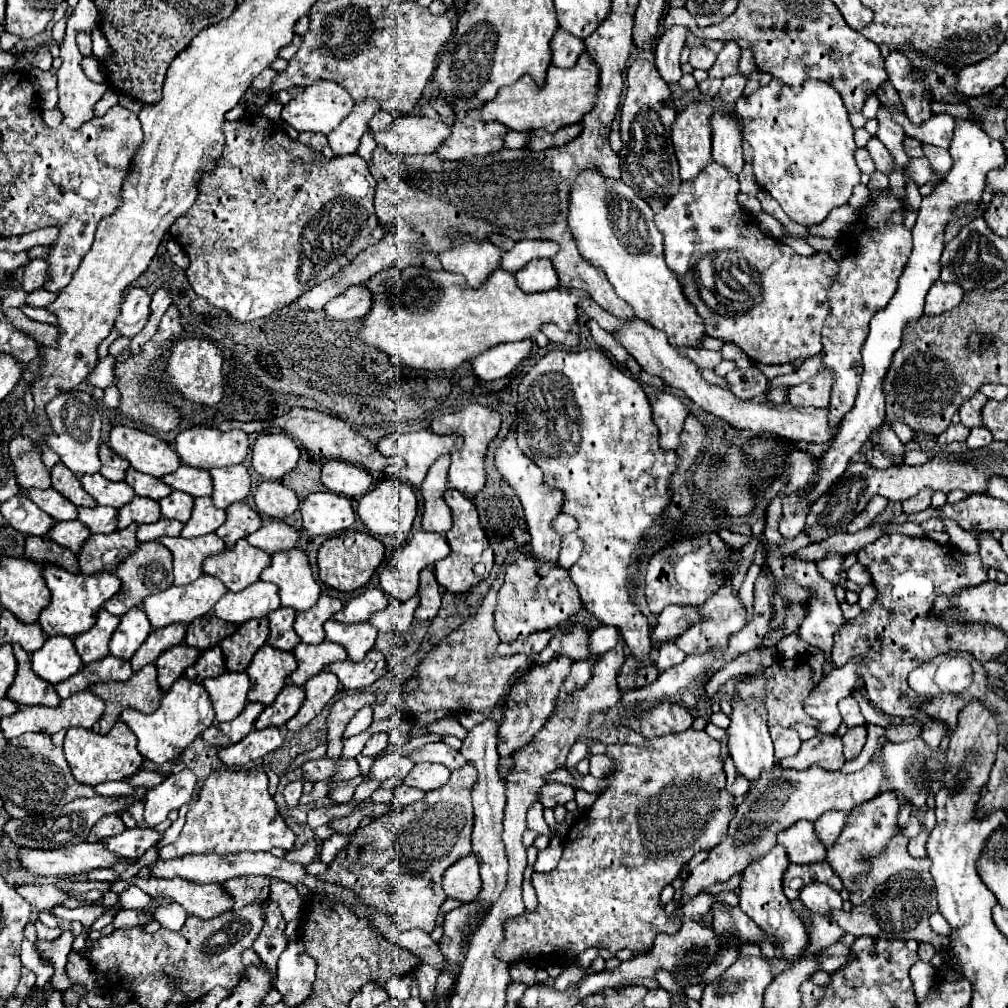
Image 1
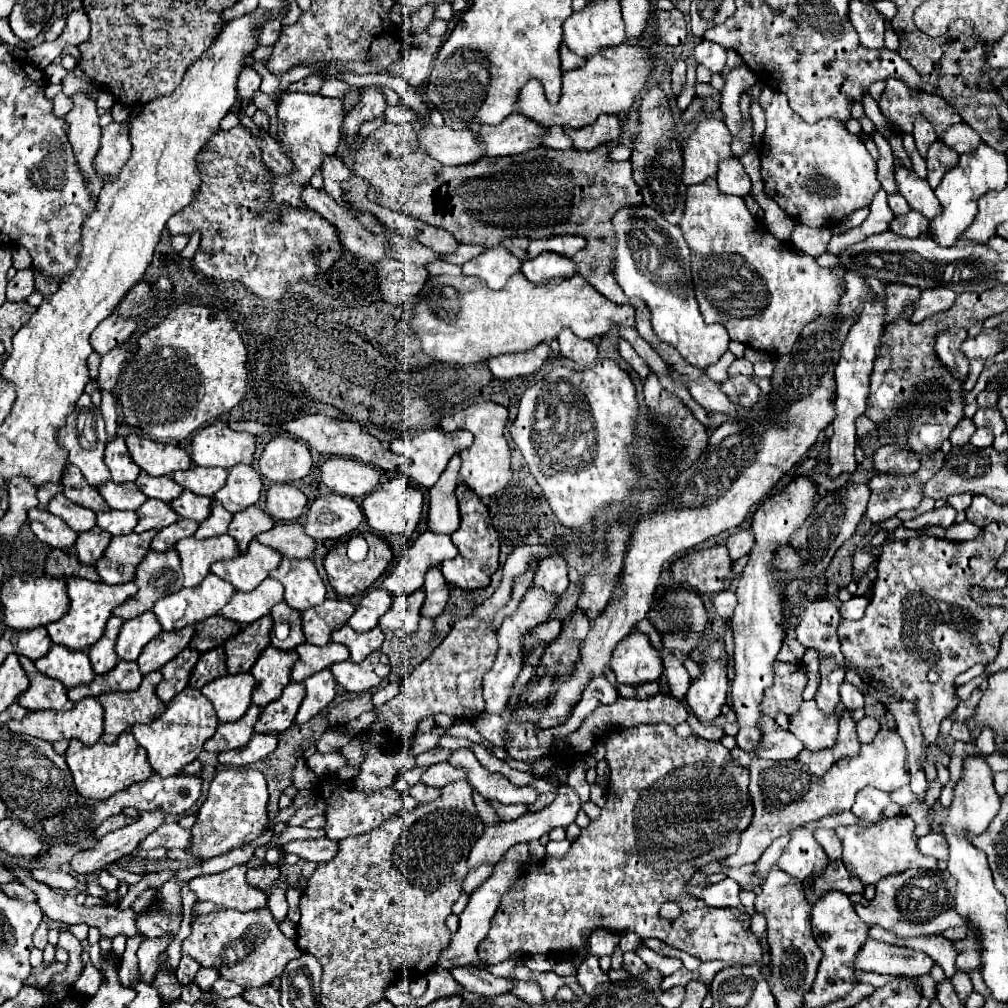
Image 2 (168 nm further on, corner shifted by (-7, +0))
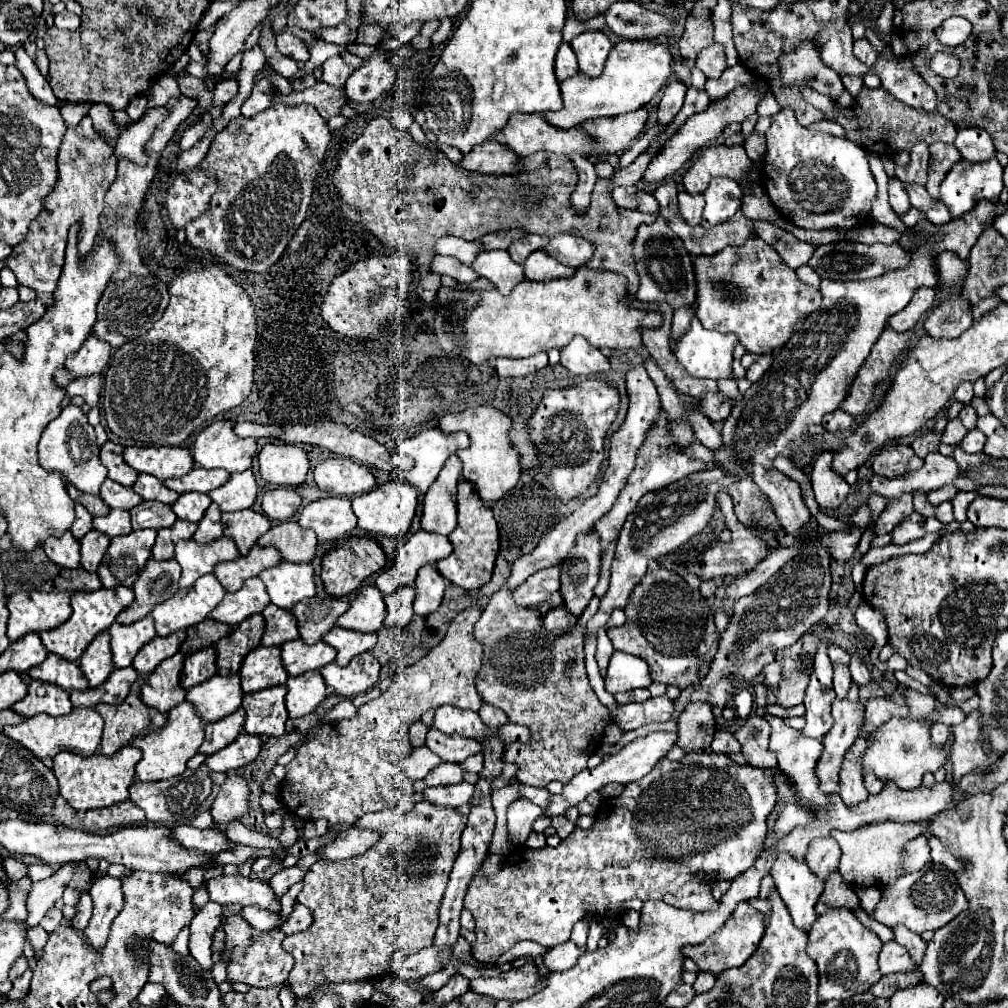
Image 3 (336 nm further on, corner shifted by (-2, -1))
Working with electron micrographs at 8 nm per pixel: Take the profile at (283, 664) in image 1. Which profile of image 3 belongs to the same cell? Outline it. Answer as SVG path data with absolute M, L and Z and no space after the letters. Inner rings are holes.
M260 645L254 651L250 651L242 663L240 679L242 679L242 691L246 695L268 687L284 685L288 679L288 673L282 665L280 649Z

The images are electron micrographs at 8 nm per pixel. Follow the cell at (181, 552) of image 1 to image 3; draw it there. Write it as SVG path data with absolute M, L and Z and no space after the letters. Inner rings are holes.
M220 537L206 545L196 543L194 539L178 543L174 559L182 567L180 587L192 587L198 577L212 573L216 563L232 561L236 557L238 557L238 549L230 537Z

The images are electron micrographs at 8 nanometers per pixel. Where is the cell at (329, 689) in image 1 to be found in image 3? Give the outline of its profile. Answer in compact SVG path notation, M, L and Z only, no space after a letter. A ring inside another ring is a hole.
M308 671L298 677L288 677L286 707L290 717L298 719L312 713L328 695L326 683L318 671Z

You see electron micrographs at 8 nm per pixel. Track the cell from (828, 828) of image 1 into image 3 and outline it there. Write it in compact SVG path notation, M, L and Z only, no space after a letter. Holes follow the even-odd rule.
M818 837L810 843L806 863L820 879L826 881L826 875L838 869L838 861L840 861L840 847L832 837Z

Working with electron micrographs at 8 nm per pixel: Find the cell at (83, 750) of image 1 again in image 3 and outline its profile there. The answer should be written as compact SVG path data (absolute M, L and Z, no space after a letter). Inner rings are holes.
M132 745L122 747L122 751L116 751L114 755L90 755L80 757L72 751L62 751L54 755L54 773L60 783L60 795L80 813L96 807L110 807L118 805L128 799L128 787L134 783L134 767L140 761L142 751L138 751Z

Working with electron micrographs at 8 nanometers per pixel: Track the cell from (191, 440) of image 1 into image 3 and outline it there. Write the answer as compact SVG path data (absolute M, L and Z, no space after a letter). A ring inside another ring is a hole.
M214 421L202 429L192 445L194 461L204 469L226 469L228 473L246 471L256 455L256 439L238 437L230 421Z

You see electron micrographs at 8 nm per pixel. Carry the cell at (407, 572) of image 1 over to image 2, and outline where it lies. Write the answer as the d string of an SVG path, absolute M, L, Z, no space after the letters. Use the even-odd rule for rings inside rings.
M423 532L413 546L405 552L397 568L383 580L383 588L393 596L413 594L423 586L423 578L429 566L439 566L445 560L457 556L457 548L445 534Z

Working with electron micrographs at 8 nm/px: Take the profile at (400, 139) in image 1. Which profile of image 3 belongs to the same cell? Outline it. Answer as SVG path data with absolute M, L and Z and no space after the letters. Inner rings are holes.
M488 139L480 145L474 145L468 155L462 155L460 161L454 165L466 171L478 171L478 173L514 173L518 171L516 165L518 157L502 145L498 139Z

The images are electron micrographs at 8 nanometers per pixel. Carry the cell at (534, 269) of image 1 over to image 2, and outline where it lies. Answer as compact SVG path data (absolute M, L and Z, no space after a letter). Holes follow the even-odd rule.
M543 252L537 258L525 260L523 266L521 266L521 272L531 282L543 282L543 280L557 278L557 276L577 274L577 264L567 256L553 254L553 252Z

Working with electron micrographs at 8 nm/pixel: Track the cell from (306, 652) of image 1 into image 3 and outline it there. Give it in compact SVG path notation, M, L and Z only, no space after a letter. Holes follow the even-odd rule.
M296 639L282 645L282 663L290 677L334 663L336 655L338 651L334 651L334 647L330 647L324 641L318 641L316 645L308 645L302 639Z

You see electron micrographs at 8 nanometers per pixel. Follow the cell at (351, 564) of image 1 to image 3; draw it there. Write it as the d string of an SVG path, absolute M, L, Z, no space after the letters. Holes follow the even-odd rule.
M350 537L344 545L322 559L322 581L330 595L344 597L354 593L366 577L384 567L384 551L374 539ZM350 549L356 549L356 555Z

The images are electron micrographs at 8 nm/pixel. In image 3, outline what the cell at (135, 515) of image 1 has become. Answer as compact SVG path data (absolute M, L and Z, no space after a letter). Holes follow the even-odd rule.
M142 501L132 511L132 529L164 529L176 521L170 505L158 501Z

